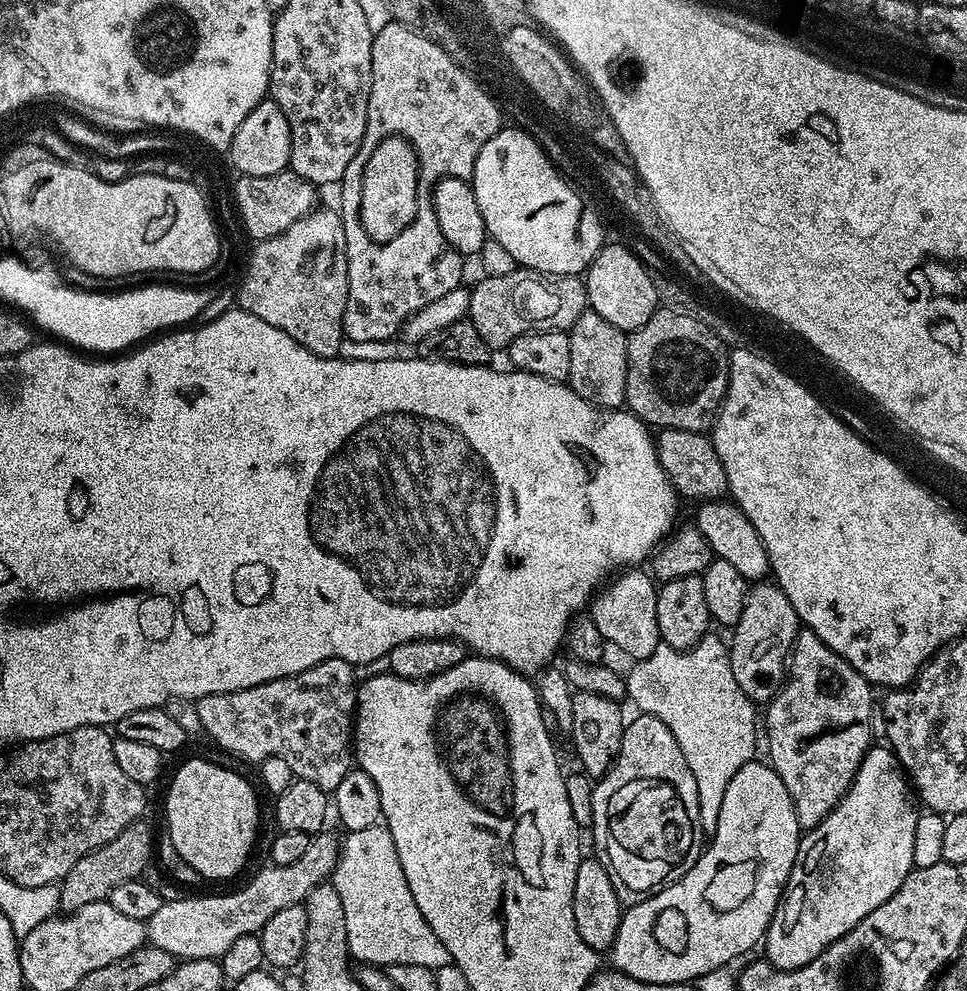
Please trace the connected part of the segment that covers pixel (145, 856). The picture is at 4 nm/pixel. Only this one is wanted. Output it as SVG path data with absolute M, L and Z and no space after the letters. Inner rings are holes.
M144 822L131 824L126 830L122 830L122 834L118 834L118 838L106 842L106 846L74 862L74 870L70 870L70 874L66 874L63 880L59 881L60 912L76 912L82 906L90 906L90 902L107 900L114 886L121 882L141 879L151 860L154 860L154 836L152 840L151 830Z

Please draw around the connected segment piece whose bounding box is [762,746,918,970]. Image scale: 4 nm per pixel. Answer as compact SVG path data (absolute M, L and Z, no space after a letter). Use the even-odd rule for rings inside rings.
M869 748L848 787L848 793L820 819L818 826L807 829L801 835L794 866L774 910L768 933L762 941L763 951L768 951L768 963L782 970L794 970L814 962L818 954L822 954L831 944L838 942L838 938L854 930L854 926L858 926L858 922L862 922L862 918L866 918L870 910L878 910L878 906L882 906L882 902L886 902L886 898L890 898L890 894L894 894L898 886L902 886L914 867L912 855L918 808L914 800L912 805L911 799L913 800L910 781L891 748Z

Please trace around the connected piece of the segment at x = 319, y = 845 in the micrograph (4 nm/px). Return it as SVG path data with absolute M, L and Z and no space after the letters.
M325 830L316 833L312 837L306 854L302 854L302 858L298 858L298 862L290 862L290 866L278 866L277 864L267 866L268 868L262 869L245 888L240 888L237 892L230 893L229 896L188 896L185 900L165 899L164 904L158 906L154 918L146 921L147 943L158 950L166 950L166 954L175 956L180 962L216 960L222 954L226 954L226 949L236 939L242 938L242 934L259 933L267 920L274 914L278 914L278 910L286 910L286 906L303 904L304 899L310 894L310 890L314 890L314 886L325 883L331 877L340 857L341 841L335 840L330 832Z

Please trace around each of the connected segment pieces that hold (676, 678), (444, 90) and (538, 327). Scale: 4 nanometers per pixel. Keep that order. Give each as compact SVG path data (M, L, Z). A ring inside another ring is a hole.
M706 634L692 648L684 652L674 650L661 642L645 660L637 660L631 666L628 676L626 672L627 699L636 703L635 711L646 716L657 716L666 726L670 726L670 734L674 734L674 742L678 742L678 750L682 750L682 758L686 758L686 766L690 766L690 774L694 774L694 782L698 782L698 818L701 833L711 834L718 826L718 810L722 810L722 798L726 794L726 786L730 786L730 778L742 770L742 766L753 763L756 752L756 728L758 732L757 705L734 682L734 670L728 657L729 645L724 644L713 634Z
M390 22L386 26L382 26L382 30L378 30L372 37L372 81L370 82L370 102L368 103L368 113L366 114L366 134L362 138L362 146L358 146L358 154L354 154L354 158L350 162L350 166L346 166L346 174L342 174L338 185L338 191L340 191L340 204L338 203L338 211L340 217L342 218L342 226L346 230L346 262L348 263L348 293L346 294L346 310L344 311L344 335L347 339L353 340L354 342L374 342L375 340L391 340L403 329L404 321L412 316L418 310L422 310L422 306L426 306L430 302L434 302L438 298L442 298L446 294L450 294L450 290L461 287L462 281L460 280L464 276L464 264L466 264L465 257L461 256L459 252L454 250L454 246L450 246L450 242L446 242L446 237L442 234L442 229L438 227L438 214L434 214L434 202L432 201L432 189L435 188L436 183L440 180L444 180L449 176L450 178L458 178L459 180L471 181L472 175L474 174L474 166L478 162L478 154L482 154L482 146L486 146L486 142L490 142L490 138L494 138L494 134L499 132L502 127L502 109L499 104L493 99L485 96L480 89L476 88L475 84L472 84L471 80L468 80L466 76L460 75L460 72L456 71L456 68L452 64L448 63L448 58L446 56L440 55L440 49L432 47L432 44L428 44L428 41L420 40L421 35L416 33L415 30L408 28L405 25L398 24L395 22ZM387 136L403 136L405 140L409 140L412 144L412 149L416 152L416 157L418 158L418 166L420 167L420 177L418 178L418 210L416 211L416 217L414 222L410 222L410 226L406 226L406 230L402 230L402 234L398 234L398 238L393 240L388 240L385 244L379 244L378 241L372 240L370 234L366 234L366 230L362 226L360 221L360 207L362 206L362 174L364 173L364 167L366 162L370 158L370 154L374 154L374 150L378 146L378 142L382 142Z
M517 267L515 272L510 274L502 274L501 276L484 276L476 285L470 288L470 306L468 307L467 319L471 320L474 330L478 330L478 334L482 334L482 342L488 344L489 349L500 350L507 349L510 342L514 342L514 338L518 338L522 334L530 334L531 332L562 332L574 326L574 322L588 308L588 285L580 276L549 276L546 272L538 272L530 268Z

